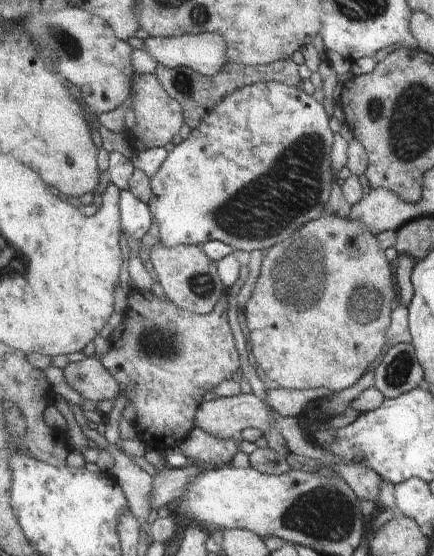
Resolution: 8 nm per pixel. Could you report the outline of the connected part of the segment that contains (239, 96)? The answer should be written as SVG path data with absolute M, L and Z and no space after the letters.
M257 82L248 86L240 87L231 95L225 96L208 113L202 124L191 131L191 135L186 140L177 140L175 147L168 153L168 158L161 166L154 178L152 178L153 193L149 200L151 213L154 214L154 221L160 227L160 239L166 246L198 245L219 240L229 244L235 251L259 251L270 248L283 240L286 240L301 226L310 221L316 220L323 215L327 209L327 200L331 182L335 179L334 172L330 168L330 147L333 133L329 130L327 122L330 117L326 116L321 104L315 99L303 93L300 88L274 82Z

